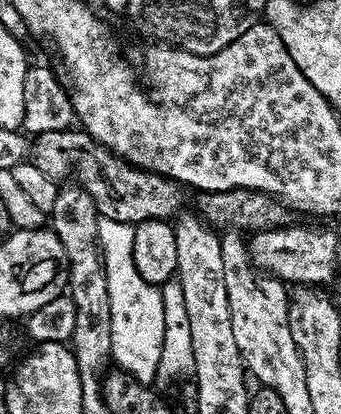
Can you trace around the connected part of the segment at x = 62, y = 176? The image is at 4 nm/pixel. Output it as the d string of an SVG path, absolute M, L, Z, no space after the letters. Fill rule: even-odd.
M72 127L61 131L45 131L34 134L29 145L29 161L37 167L37 171L49 175L56 183L66 182L76 173L78 184L82 185L85 191L93 199L100 218L108 217L114 221L120 221L126 225L137 226L143 221L166 221L174 218L180 212L183 197L180 186L172 181L170 177L163 177L160 173L153 173L146 169L132 165L130 161L125 161L118 157L111 149L94 141L82 128Z

